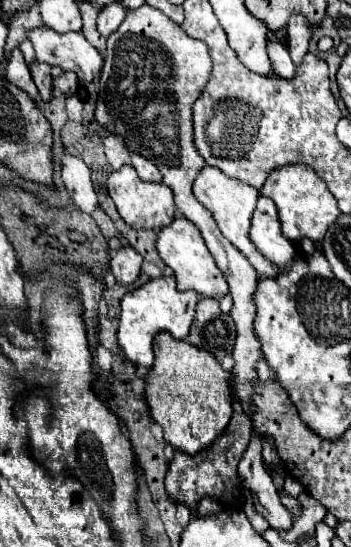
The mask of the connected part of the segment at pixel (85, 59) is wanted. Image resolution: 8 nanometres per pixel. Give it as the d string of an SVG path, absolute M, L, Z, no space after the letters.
M43 26L27 32L27 38L35 48L37 62L47 62L65 72L75 72L85 84L93 82L95 72L103 68L103 56L85 40L83 34L55 34Z

